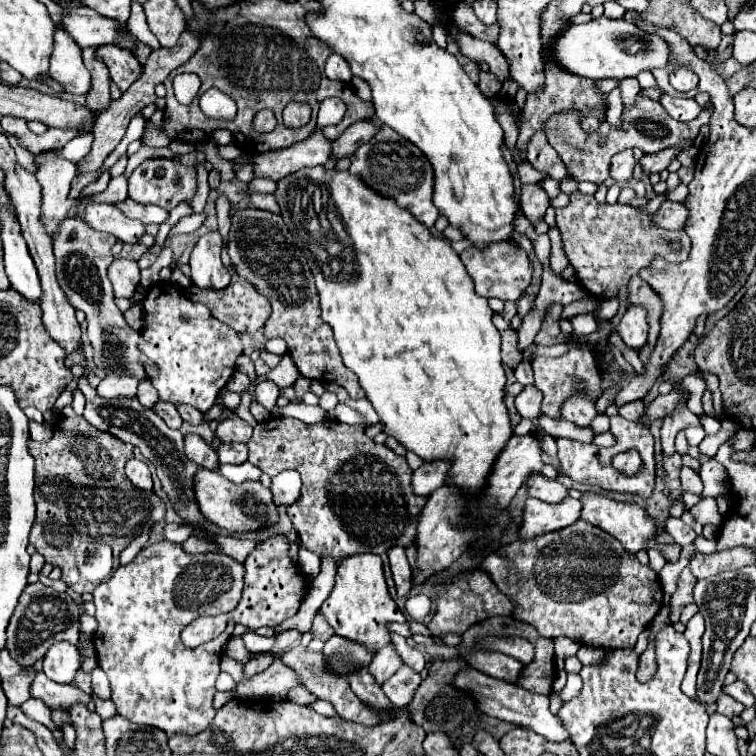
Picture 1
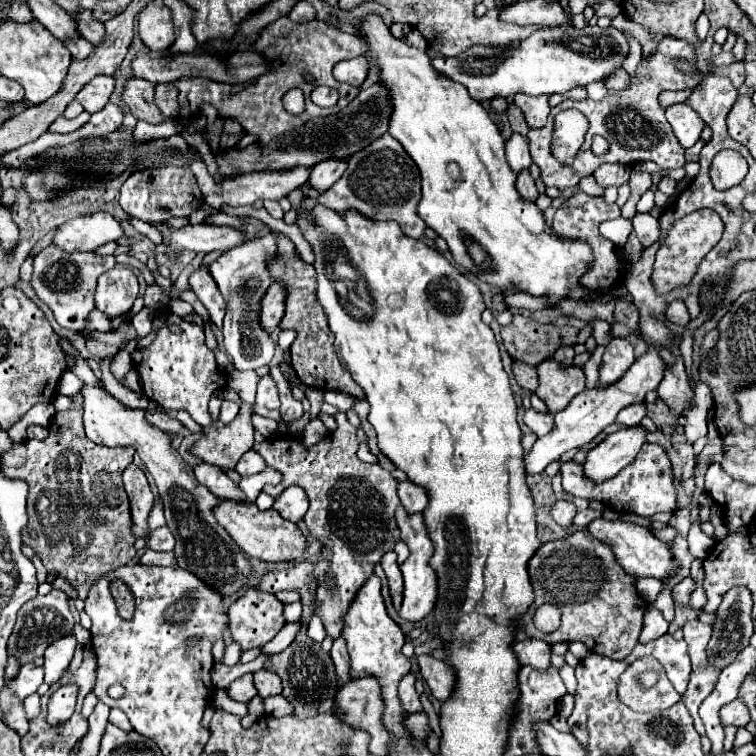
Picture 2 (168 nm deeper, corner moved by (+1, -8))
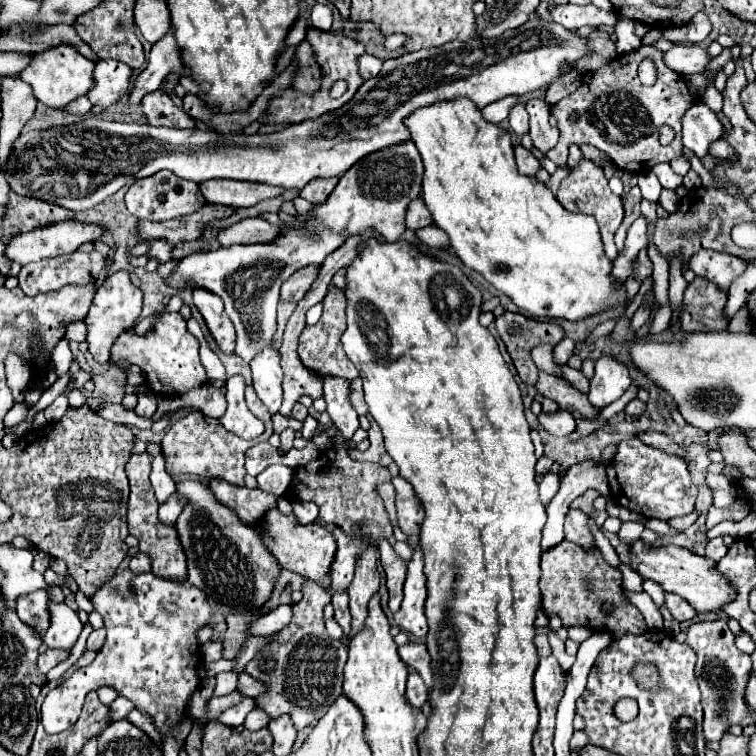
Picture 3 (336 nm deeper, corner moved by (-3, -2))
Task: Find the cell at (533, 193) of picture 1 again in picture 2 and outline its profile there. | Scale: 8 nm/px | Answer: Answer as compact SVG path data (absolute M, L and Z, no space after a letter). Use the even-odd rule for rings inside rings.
M523 170L521 176L517 176L517 192L519 192L519 196L521 196L525 202L535 202L535 200L537 200L539 192L537 192L537 188L535 188L533 178L529 176L529 170Z

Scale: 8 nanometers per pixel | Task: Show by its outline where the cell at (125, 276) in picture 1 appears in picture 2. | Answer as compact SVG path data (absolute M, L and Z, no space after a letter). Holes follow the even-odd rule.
M115 266L113 270L99 276L95 306L107 316L115 318L131 310L137 294L139 294L139 284L135 272L127 266Z

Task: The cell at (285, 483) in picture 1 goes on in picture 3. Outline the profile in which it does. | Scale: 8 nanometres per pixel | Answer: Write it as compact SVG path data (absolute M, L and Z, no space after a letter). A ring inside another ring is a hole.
M293 500L293 514L301 524L313 524L317 520L317 506L313 502L301 502L301 500Z

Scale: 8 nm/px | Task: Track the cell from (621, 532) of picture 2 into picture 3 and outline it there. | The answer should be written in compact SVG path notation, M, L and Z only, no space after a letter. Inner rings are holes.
M637 540L631 548L631 566L645 578L661 584L665 592L677 594L683 600L687 600L695 612L709 614L723 610L725 604L733 602L737 598L737 592L731 588L729 578L725 578L717 570L717 562L697 556L691 550L679 548L679 546L665 546L665 548L645 548L641 540Z

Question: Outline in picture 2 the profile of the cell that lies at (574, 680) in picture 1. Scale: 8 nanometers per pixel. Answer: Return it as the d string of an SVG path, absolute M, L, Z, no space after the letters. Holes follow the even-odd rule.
M563 666L561 670L559 670L559 674L561 674L561 678L563 678L563 682L565 682L565 686L567 686L567 692L569 694L575 694L577 692L577 680L575 680L575 670L571 668L571 666Z

